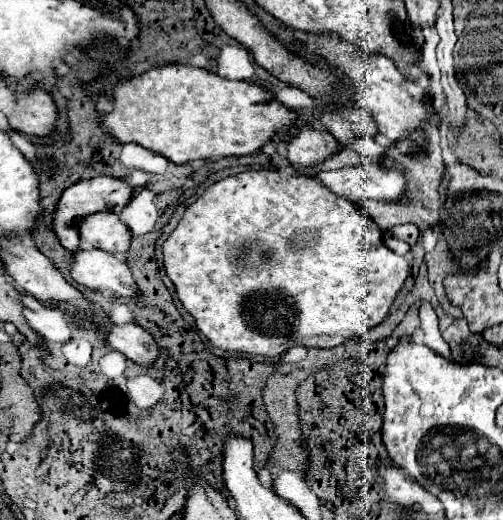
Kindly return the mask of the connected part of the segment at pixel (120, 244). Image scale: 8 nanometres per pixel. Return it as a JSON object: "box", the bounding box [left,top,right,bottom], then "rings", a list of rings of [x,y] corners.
{"box":[79,212,131,254],"rings":[[[97,212],[85,216],[79,224],[81,242],[111,254],[125,254],[131,246],[131,232],[113,212]]]}

